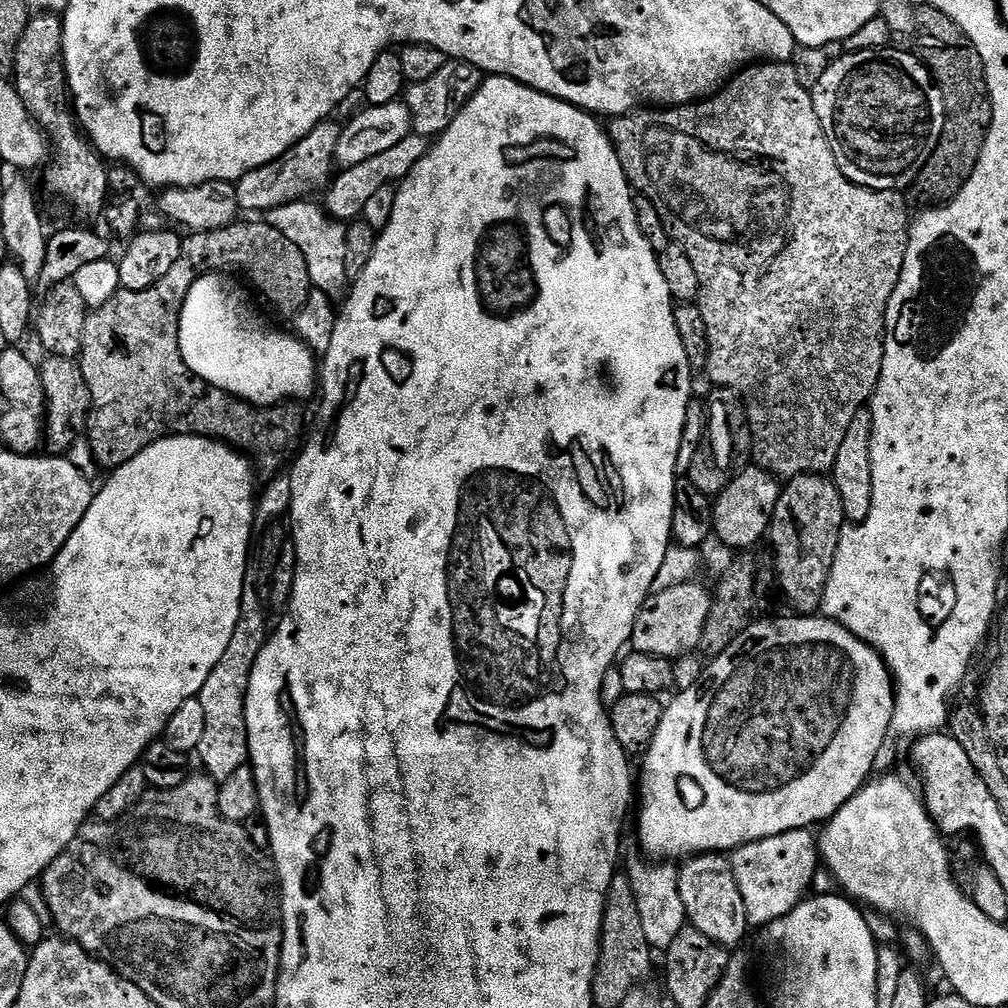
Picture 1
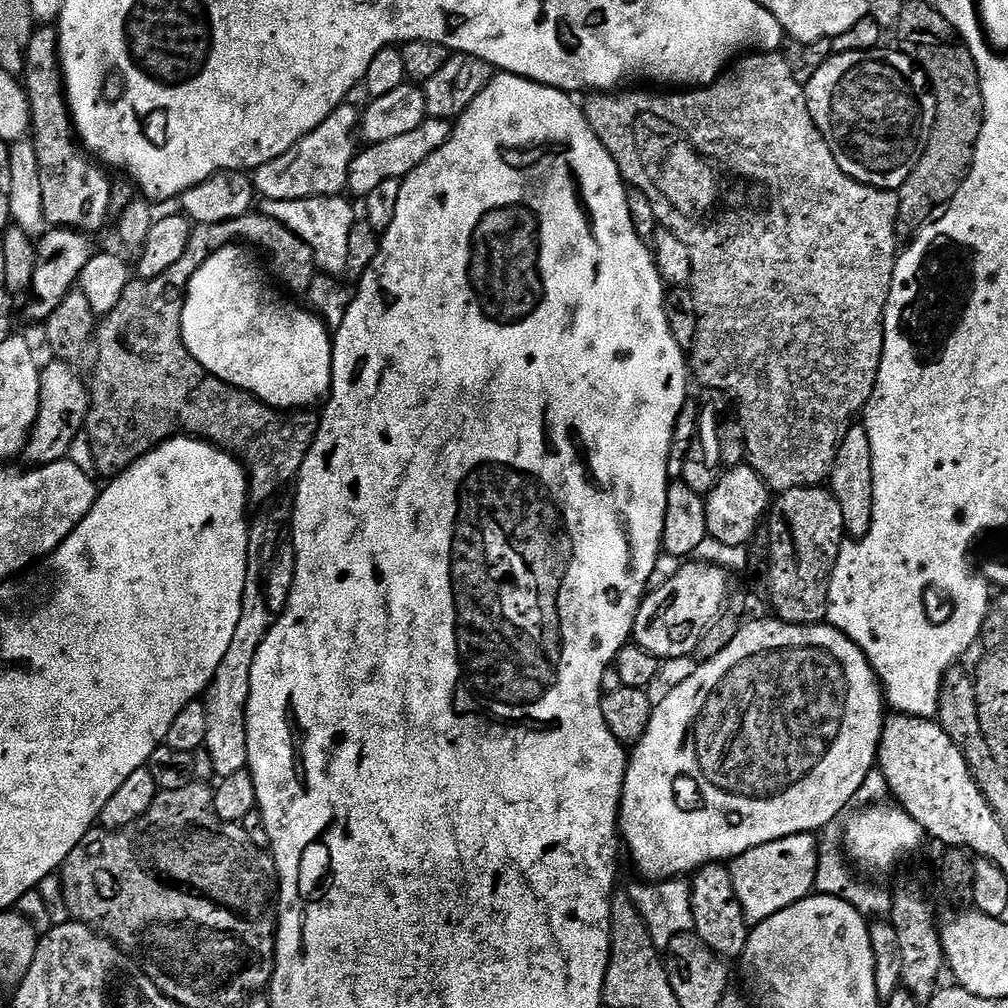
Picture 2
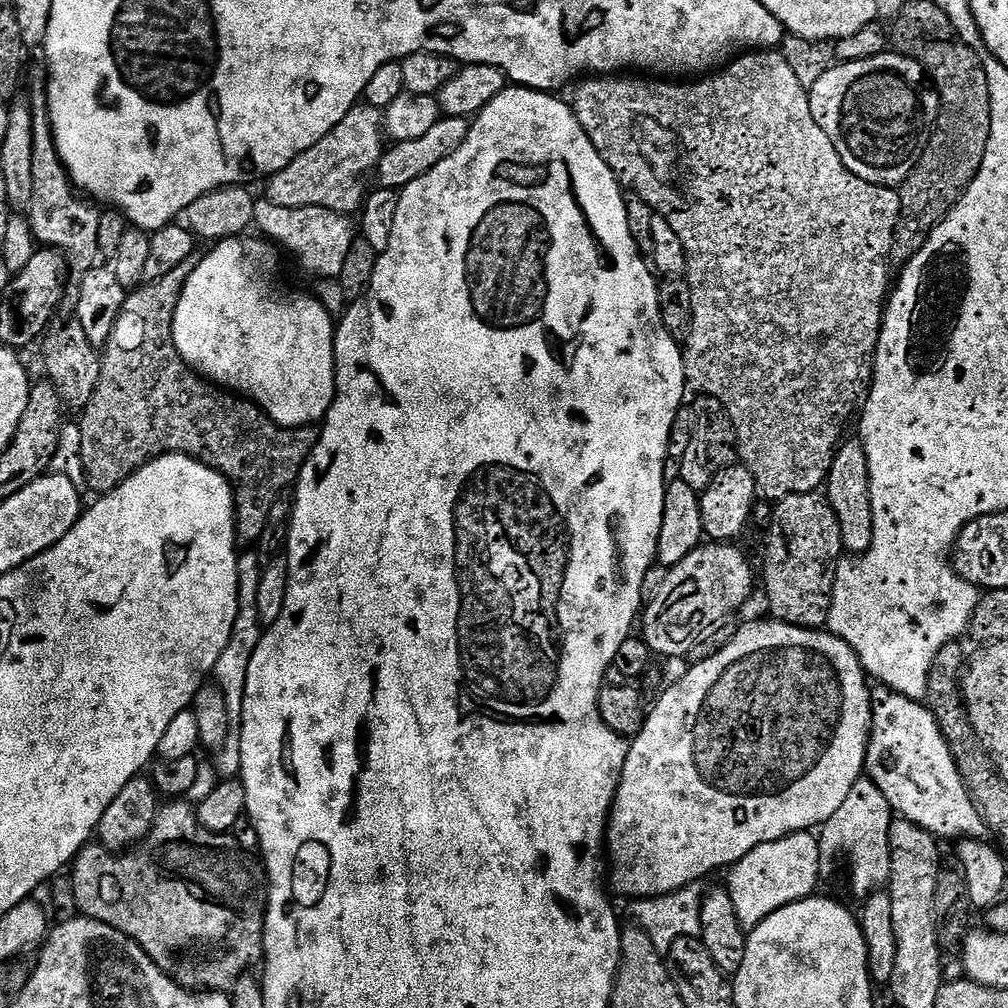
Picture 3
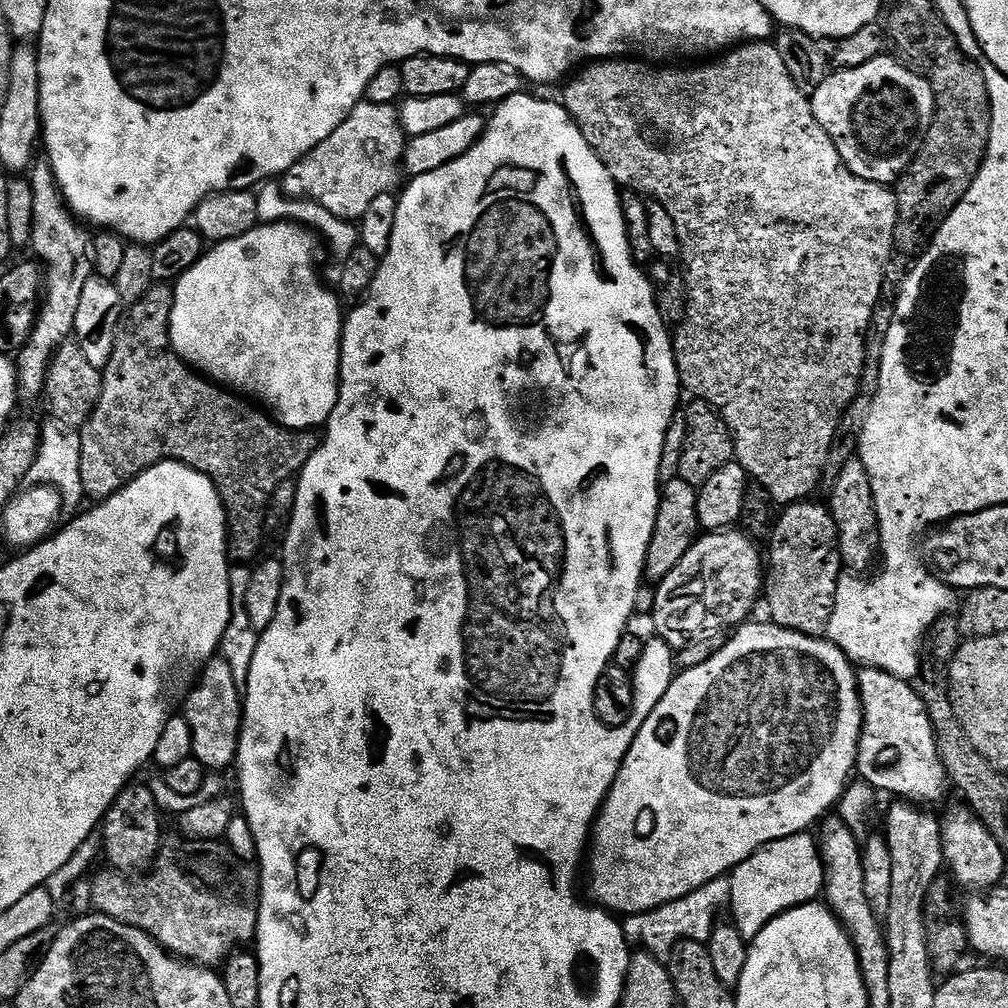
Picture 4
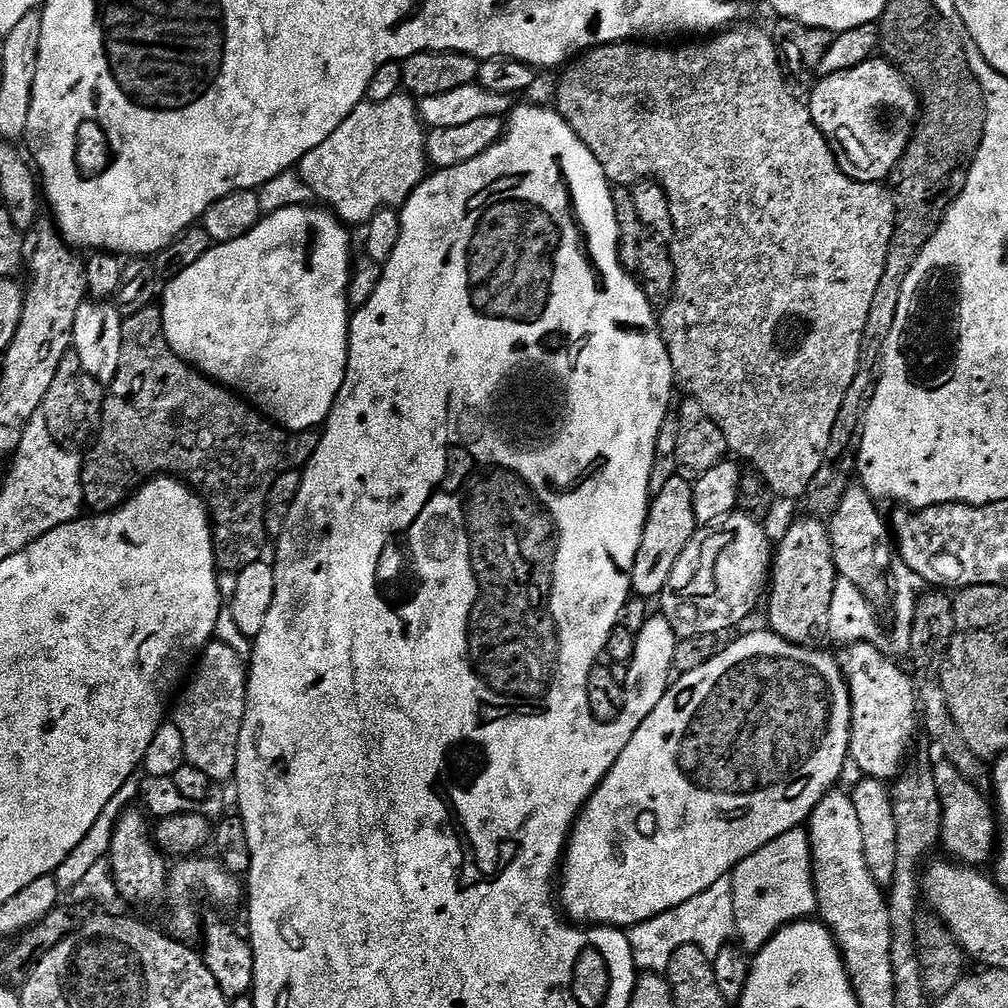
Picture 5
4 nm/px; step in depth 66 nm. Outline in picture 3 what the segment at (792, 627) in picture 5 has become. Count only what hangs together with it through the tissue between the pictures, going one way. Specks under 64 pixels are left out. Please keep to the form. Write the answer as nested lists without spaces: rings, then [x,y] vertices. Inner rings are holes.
[[[814,491],[807,492],[806,494],[790,494],[785,500],[775,501],[772,510],[770,530],[768,531],[768,539],[764,545],[762,559],[764,559],[764,592],[768,595],[769,606],[772,607],[771,615],[782,624],[793,624],[799,628],[810,628],[813,630],[823,629],[828,623],[828,611],[832,605],[832,584],[836,581],[836,565],[839,564],[842,559],[842,545],[840,542],[838,518],[830,506],[827,495],[821,494],[819,491]]]

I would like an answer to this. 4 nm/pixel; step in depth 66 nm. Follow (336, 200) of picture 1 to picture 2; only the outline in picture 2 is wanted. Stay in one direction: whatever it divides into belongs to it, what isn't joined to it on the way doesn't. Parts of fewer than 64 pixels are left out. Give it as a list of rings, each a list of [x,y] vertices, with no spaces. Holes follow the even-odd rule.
[[[428,118],[413,132],[365,147],[365,151],[359,151],[350,163],[347,191],[359,198],[365,198],[384,182],[394,180],[400,182],[407,179],[417,168],[423,167],[425,161],[431,160],[433,154],[439,152],[453,134],[454,130],[449,121]]]

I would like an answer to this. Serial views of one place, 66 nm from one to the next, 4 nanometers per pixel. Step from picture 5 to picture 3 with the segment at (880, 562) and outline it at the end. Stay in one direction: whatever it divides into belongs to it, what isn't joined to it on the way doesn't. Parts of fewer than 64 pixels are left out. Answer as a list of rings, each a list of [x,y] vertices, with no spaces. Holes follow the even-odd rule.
[[[845,439],[836,449],[826,481],[826,495],[840,527],[840,542],[848,554],[862,554],[871,548],[874,538],[874,514],[870,494],[870,466],[866,450],[859,439]]]

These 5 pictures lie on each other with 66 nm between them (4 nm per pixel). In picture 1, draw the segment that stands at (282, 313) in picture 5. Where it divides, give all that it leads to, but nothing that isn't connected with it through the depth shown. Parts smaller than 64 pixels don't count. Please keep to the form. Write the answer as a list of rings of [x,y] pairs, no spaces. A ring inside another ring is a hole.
[[[202,274],[196,281],[192,283],[190,286],[190,290],[186,294],[186,302],[182,306],[182,314],[180,315],[180,353],[182,354],[182,358],[186,362],[186,366],[188,369],[193,372],[195,376],[198,378],[202,378],[204,381],[206,381],[207,384],[213,385],[215,388],[220,388],[224,392],[229,392],[232,396],[237,396],[240,400],[247,400],[248,403],[254,404],[257,406],[271,406],[274,404],[283,404],[285,402],[304,402],[304,399],[307,398],[308,395],[311,394],[312,391],[317,391],[318,388],[318,368],[316,372],[316,363],[318,363],[318,357],[303,343],[303,341],[300,340],[299,336],[293,334],[291,331],[288,332],[279,332],[276,328],[271,328],[270,325],[267,324],[266,321],[263,320],[262,317],[256,316],[256,312],[252,308],[244,308],[244,292],[240,288],[228,288],[228,284],[226,281],[224,281],[225,277],[220,274]]]

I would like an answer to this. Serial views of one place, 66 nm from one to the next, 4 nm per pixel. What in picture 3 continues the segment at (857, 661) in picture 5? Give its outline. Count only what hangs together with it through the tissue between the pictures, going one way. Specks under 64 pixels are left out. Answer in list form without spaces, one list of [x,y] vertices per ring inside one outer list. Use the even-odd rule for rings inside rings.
[[[883,686],[873,687],[871,693],[872,730],[868,734],[864,770],[885,795],[893,813],[922,826],[922,830],[941,841],[985,839],[989,835],[988,826],[966,790],[962,774],[958,774],[954,754],[950,754],[950,746],[927,703],[911,700]]]

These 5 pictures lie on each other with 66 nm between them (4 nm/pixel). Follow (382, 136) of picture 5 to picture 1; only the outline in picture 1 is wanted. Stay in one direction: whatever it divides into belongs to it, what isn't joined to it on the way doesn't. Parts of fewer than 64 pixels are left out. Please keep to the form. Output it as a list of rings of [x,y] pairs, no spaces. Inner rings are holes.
[[[327,120],[315,127],[314,130],[295,144],[282,159],[276,159],[258,170],[248,171],[237,181],[236,193],[241,211],[252,212],[263,210],[269,212],[292,202],[309,197],[314,190],[321,191],[331,182],[335,167],[335,150],[341,125],[334,120]]]

